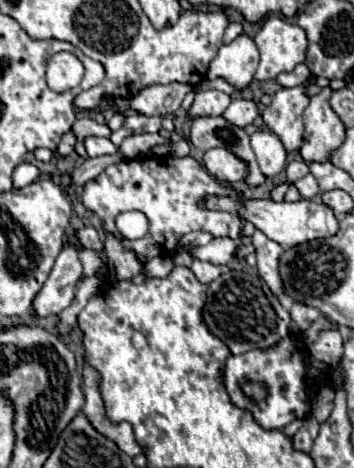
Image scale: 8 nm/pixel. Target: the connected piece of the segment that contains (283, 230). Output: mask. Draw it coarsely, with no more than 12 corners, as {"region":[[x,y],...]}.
{"region":[[208,197],[284,249],[338,233],[322,201]]}

